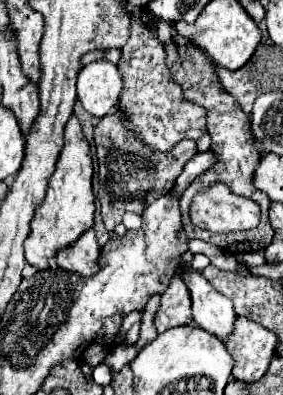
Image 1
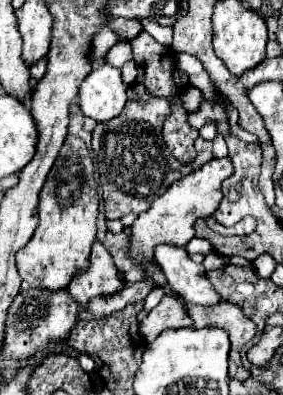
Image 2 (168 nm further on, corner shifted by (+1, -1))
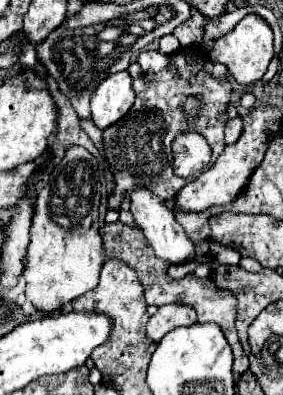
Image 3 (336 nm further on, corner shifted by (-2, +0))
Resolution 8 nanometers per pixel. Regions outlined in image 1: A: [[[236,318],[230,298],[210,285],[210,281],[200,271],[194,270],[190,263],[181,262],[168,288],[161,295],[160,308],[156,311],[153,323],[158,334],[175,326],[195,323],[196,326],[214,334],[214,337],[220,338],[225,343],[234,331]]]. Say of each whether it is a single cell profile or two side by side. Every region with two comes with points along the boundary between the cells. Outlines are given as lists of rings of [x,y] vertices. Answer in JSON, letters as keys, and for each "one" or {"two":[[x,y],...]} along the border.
{"A":{"two":[[178,272],[189,292],[190,314],[193,322]]}}

